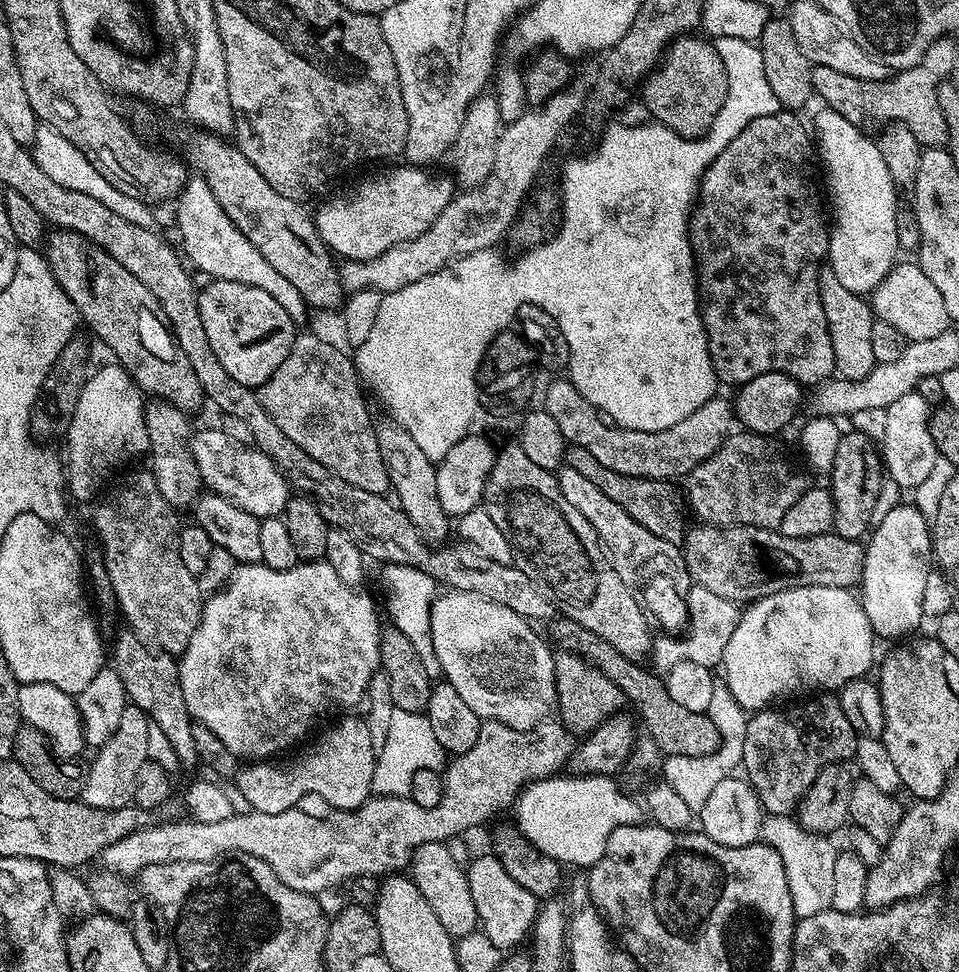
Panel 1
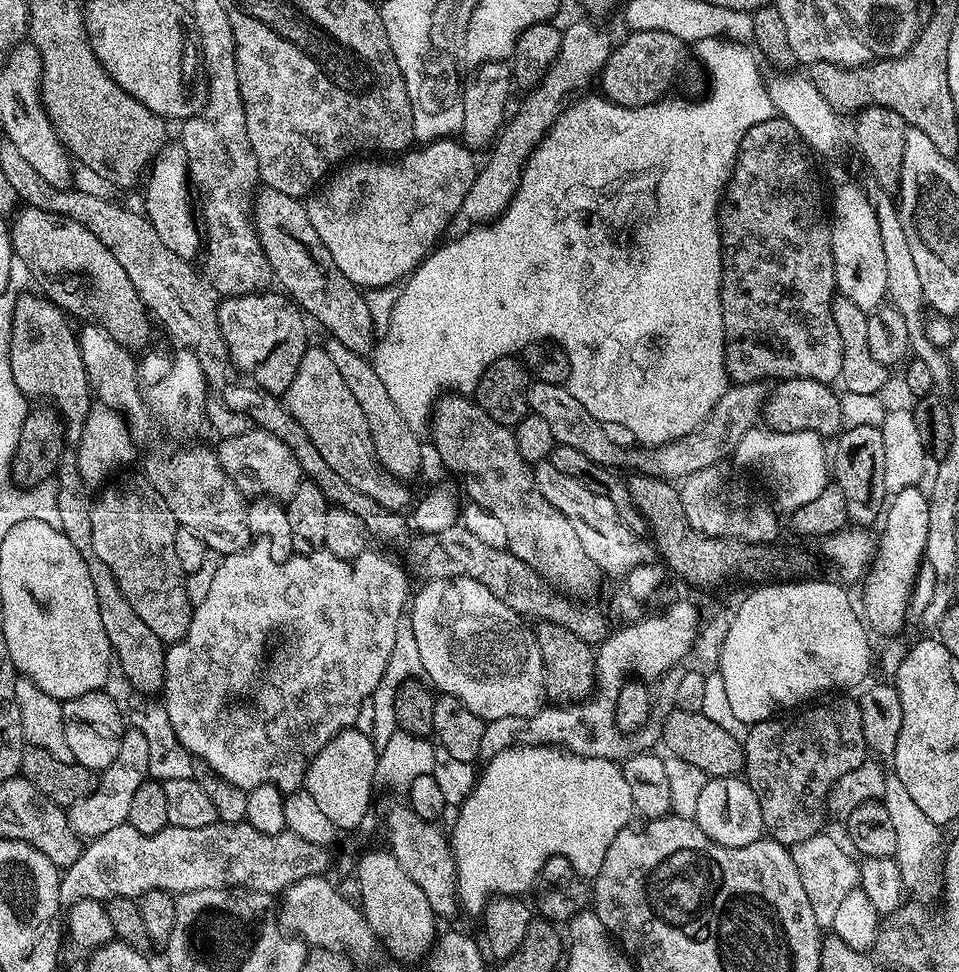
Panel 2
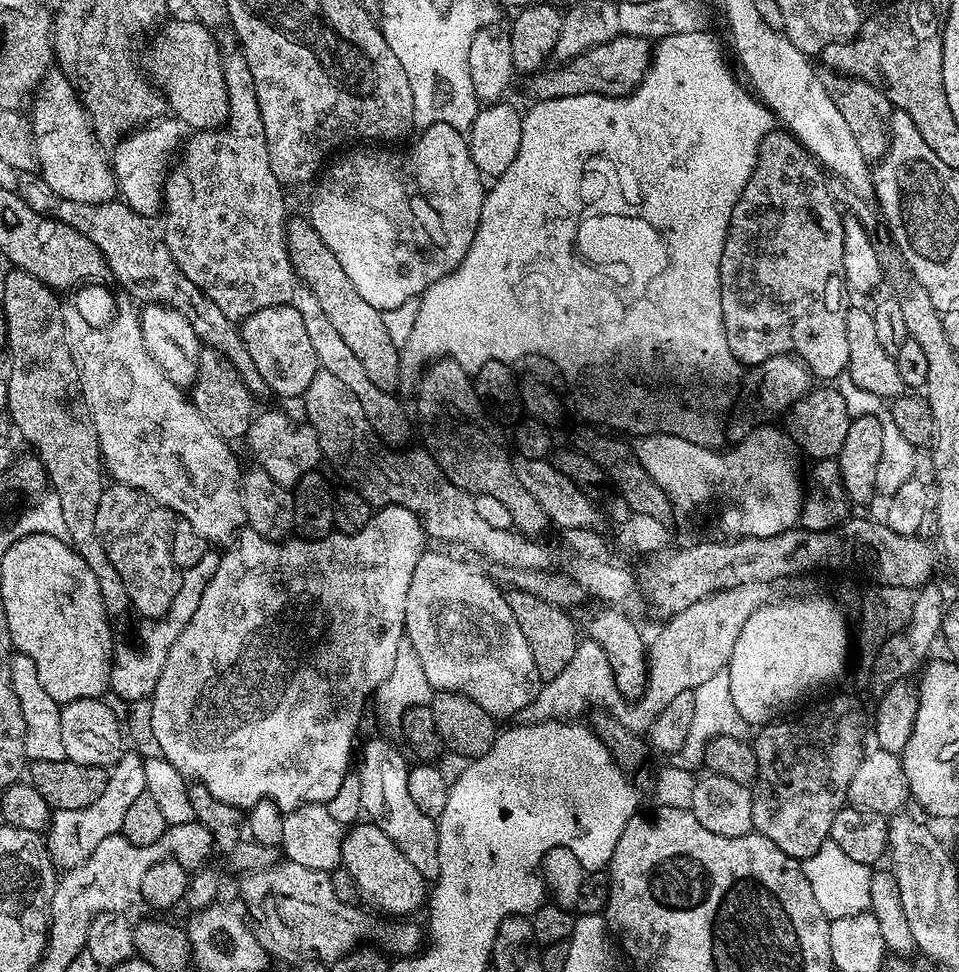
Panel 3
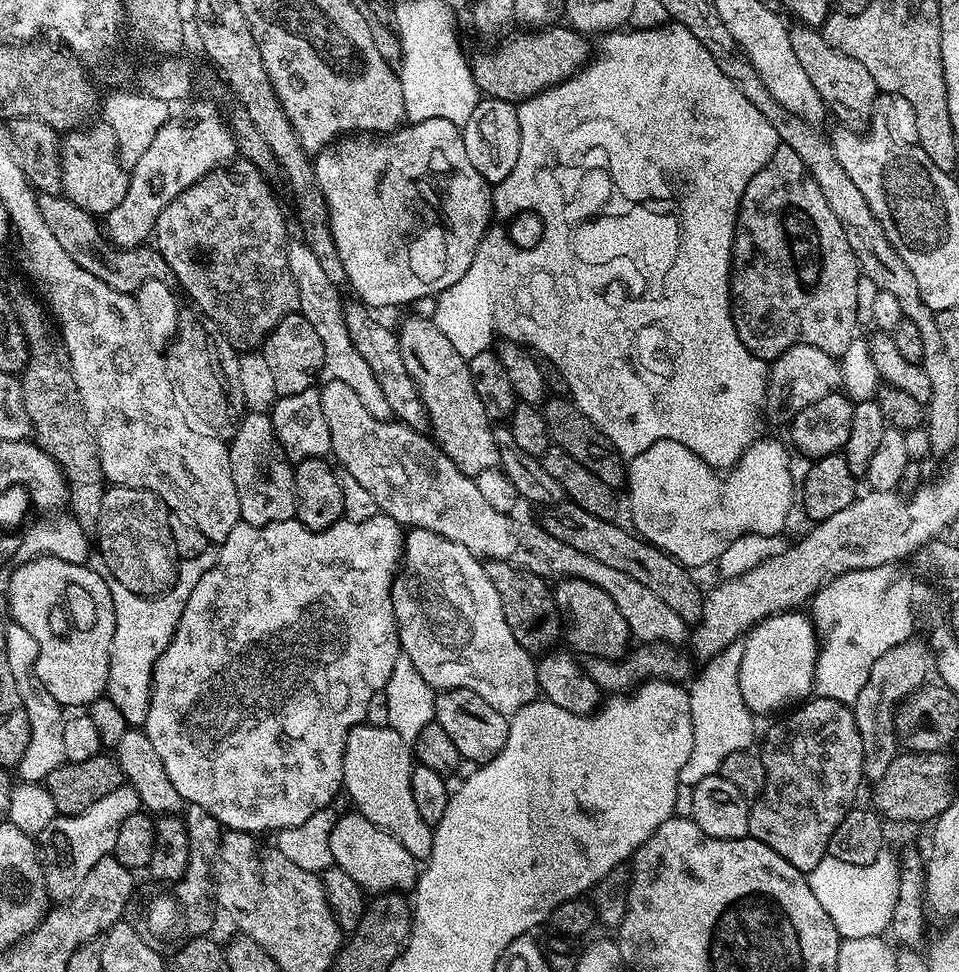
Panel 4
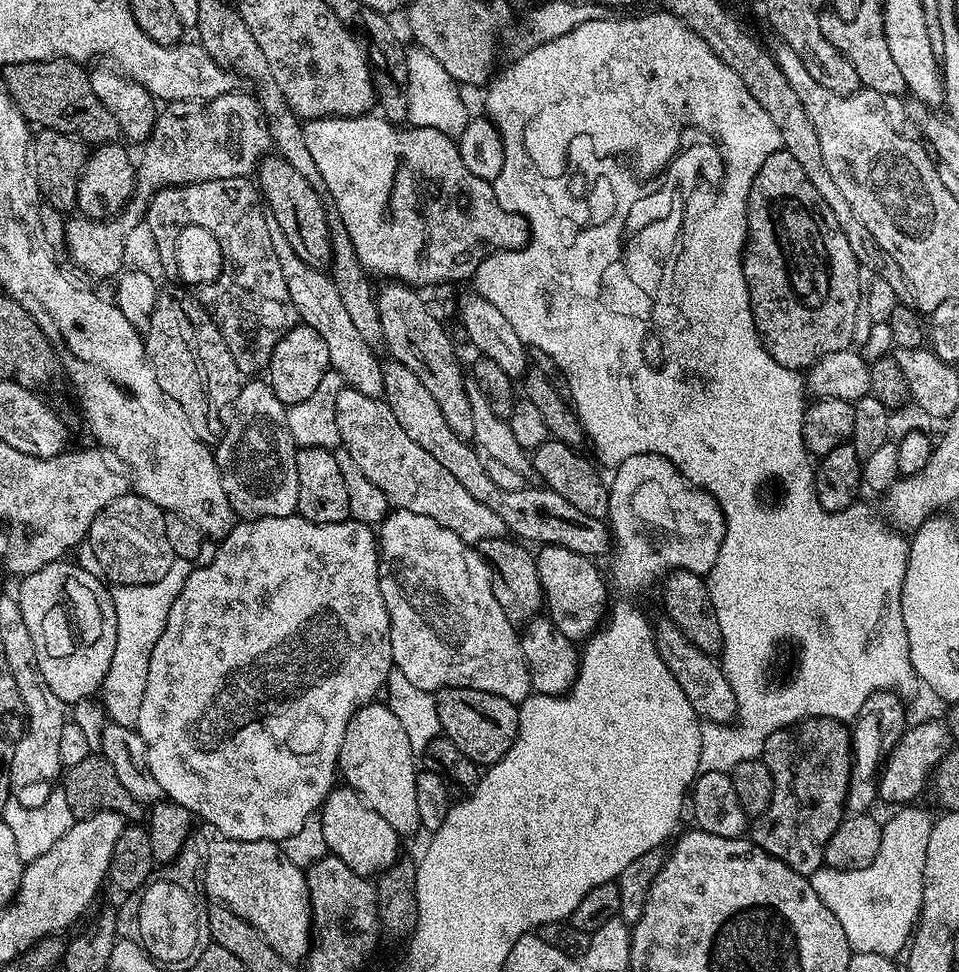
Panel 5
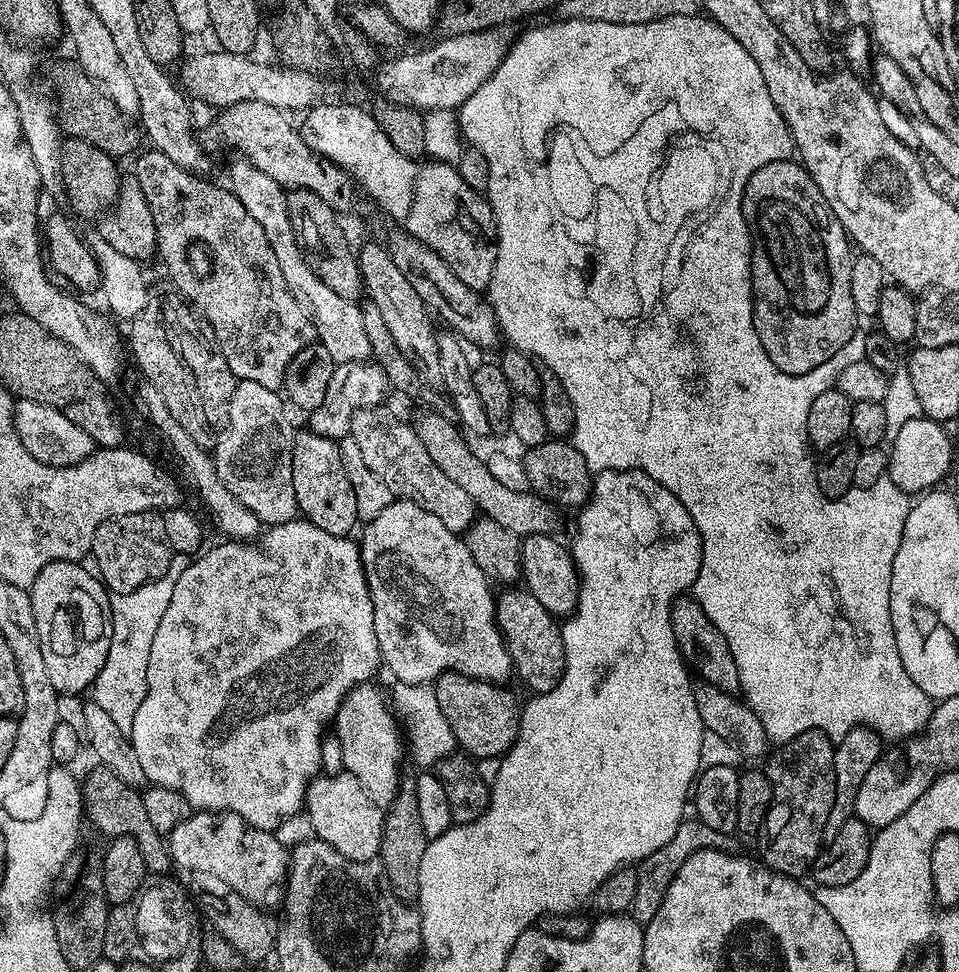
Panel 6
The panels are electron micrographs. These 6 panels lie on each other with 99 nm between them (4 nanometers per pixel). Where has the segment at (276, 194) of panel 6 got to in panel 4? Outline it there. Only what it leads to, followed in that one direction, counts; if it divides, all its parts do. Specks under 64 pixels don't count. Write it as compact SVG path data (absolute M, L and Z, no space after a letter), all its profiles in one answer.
M294 242L288 244L288 265L290 274L300 291L300 307L298 309L301 316L314 326L315 333L318 334L318 342L322 342L324 351L324 368L331 379L338 382L346 382L354 394L358 394L362 406L370 410L370 414L376 420L387 420L392 416L390 402L386 402L382 394L382 386L378 386L378 378L374 378L374 372L370 370L370 365L362 354L358 354L358 349L354 347L354 342L350 342L350 330L346 330L344 321L344 307L342 299L338 293L337 285L326 278L326 270L318 263L318 258L310 254L310 250L304 247L303 243Z

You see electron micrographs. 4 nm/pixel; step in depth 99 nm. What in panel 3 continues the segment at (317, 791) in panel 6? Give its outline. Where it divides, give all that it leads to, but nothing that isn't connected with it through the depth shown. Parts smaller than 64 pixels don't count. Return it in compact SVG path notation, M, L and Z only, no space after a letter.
M360 822L355 826L349 827L343 833L341 842L341 860L342 868L349 872L350 877L354 880L357 897L362 901L365 900L372 908L377 908L380 912L385 912L388 918L408 918L425 907L426 904L426 878L421 875L420 871L406 858L382 830L378 830L375 824L371 822Z

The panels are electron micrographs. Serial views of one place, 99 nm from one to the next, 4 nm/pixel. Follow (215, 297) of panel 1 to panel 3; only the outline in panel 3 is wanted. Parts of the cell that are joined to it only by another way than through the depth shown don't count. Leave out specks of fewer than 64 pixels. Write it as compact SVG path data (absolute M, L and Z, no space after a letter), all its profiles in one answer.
M290 302L266 306L239 321L238 327L242 342L246 346L246 350L250 350L250 358L254 358L254 366L258 366L258 374L262 374L269 393L273 397L275 395L303 397L304 391L308 389L314 374L318 371L318 365L314 346L310 346L310 337L306 334L306 325L302 322L302 314L298 314L296 307Z

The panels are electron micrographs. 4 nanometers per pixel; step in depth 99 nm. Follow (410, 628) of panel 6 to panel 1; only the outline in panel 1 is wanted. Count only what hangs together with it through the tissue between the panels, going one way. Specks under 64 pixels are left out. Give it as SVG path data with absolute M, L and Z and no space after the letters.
M448 590L445 593L445 596L440 594L433 599L429 618L430 652L436 655L436 664L444 671L443 679L450 686L454 686L454 690L458 690L458 695L464 699L466 706L470 706L470 710L474 710L474 714L478 714L481 721L497 720L500 723L505 723L506 726L514 729L514 731L520 732L530 731L532 728L536 728L539 724L547 721L556 708L556 683L554 682L554 662L556 657L553 649L548 649L547 642L532 629L535 627L525 620L524 617L514 614L514 610L510 610L510 606L498 606L498 602L490 602L490 598L482 598L473 592Z

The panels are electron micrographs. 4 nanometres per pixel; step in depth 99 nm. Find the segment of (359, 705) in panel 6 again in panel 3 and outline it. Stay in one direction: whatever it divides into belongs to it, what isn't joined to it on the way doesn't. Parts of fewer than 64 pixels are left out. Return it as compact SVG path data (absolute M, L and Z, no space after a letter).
M391 739L372 740L364 749L359 749L358 764L360 760L360 807L363 815L375 824L390 842L398 848L406 858L420 871L425 878L431 877L436 870L438 858L438 838L436 830L437 821L426 818L418 806L414 806L410 798L410 789L406 787L408 781L409 761L404 761L405 753L391 744Z

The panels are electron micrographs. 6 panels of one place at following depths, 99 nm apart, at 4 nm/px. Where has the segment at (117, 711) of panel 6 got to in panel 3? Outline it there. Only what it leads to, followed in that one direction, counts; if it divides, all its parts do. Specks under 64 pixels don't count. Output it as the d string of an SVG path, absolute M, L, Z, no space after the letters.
M209 550L202 554L201 560L195 566L183 569L178 594L174 594L174 602L170 602L170 608L165 616L159 620L144 620L140 628L140 644L144 648L120 648L114 652L114 666L108 670L108 686L111 692L118 694L118 698L135 702L135 700L147 701L152 691L158 686L158 678L162 674L162 666L166 666L166 658L170 646L182 634L182 630L194 618L194 610L198 610L198 602L202 598L202 590L214 578L214 570L218 570L218 562L221 553Z

